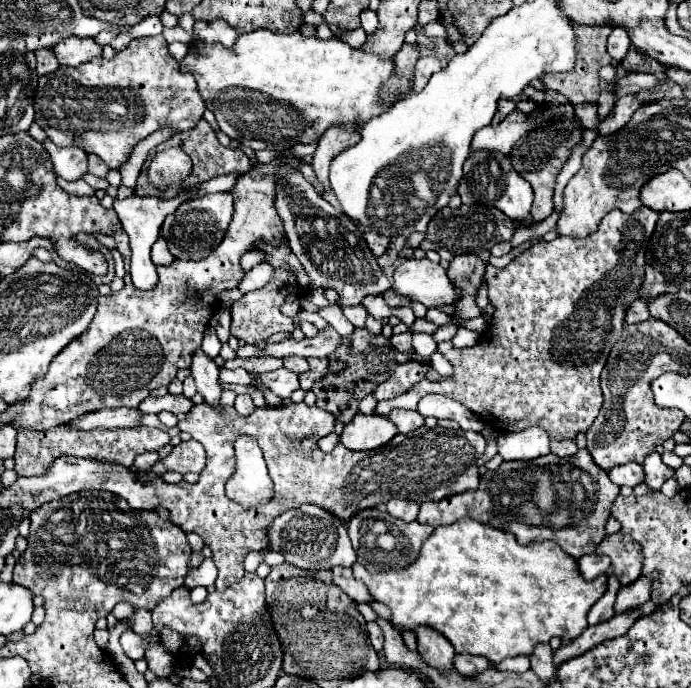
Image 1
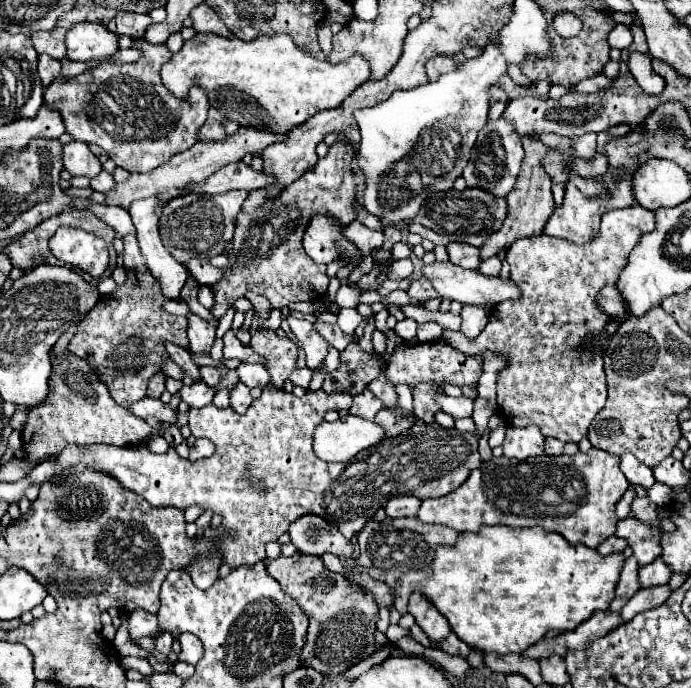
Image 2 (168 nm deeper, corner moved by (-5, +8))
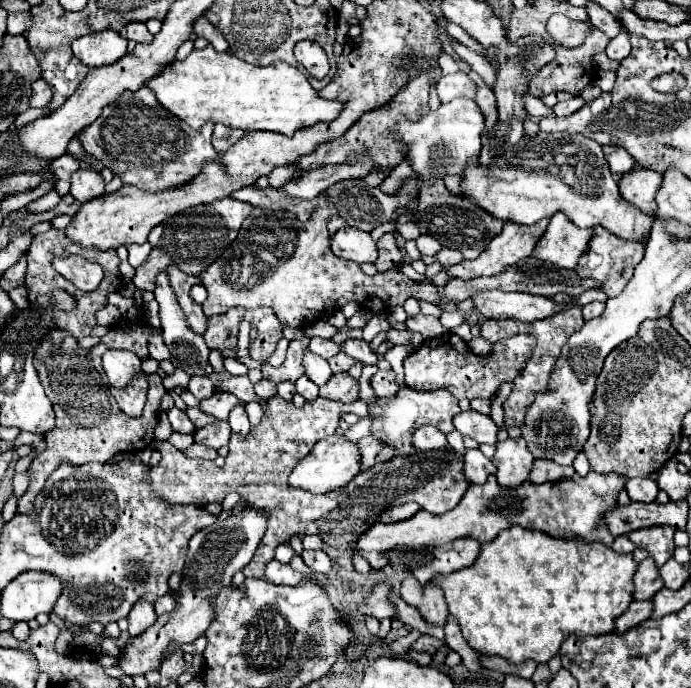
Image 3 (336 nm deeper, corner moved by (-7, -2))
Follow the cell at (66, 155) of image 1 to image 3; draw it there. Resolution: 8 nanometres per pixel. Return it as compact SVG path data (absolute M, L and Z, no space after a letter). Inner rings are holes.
M77 170L71 176L71 196L77 202L89 202L105 194L105 182L95 170Z

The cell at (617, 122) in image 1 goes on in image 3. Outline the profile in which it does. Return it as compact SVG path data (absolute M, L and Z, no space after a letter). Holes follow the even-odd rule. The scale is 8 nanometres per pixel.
M603 146L603 152L607 156L607 162L609 162L613 174L625 174L625 172L633 170L635 160L631 158L631 154L625 148L621 148L621 146Z

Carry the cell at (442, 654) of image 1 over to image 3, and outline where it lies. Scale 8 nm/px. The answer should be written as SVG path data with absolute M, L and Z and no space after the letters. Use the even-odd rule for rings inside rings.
M407 576L401 584L401 598L411 602L429 624L443 626L445 618L449 616L443 590L433 582L419 584L415 576Z

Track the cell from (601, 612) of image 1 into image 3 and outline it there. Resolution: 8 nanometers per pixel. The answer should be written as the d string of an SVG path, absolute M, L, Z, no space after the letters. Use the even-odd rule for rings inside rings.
M647 558L639 564L633 582L635 582L635 600L653 598L663 588L663 580L659 576L659 568L655 566L653 558Z

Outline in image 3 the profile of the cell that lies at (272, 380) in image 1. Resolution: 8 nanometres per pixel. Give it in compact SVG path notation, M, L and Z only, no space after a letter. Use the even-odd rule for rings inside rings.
M301 376L301 378L295 382L295 386L297 386L297 392L299 392L305 400L315 400L315 398L319 396L319 386L313 384L307 376Z

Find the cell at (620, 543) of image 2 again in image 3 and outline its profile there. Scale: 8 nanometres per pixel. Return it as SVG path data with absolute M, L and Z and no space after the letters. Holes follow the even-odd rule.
M617 536L615 542L611 544L611 548L613 548L615 552L619 552L619 554L631 554L631 552L635 550L635 544L633 544L627 536Z

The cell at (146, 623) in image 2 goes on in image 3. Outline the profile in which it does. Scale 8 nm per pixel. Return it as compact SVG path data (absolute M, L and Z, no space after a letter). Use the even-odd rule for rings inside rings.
M137 600L135 606L129 612L129 634L137 636L141 632L147 630L147 626L151 626L155 622L157 614L153 610L153 604L149 604L147 600Z

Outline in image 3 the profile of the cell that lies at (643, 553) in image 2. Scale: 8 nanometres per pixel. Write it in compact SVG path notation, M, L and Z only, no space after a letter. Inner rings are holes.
M651 526L631 532L629 540L635 542L639 548L645 548L657 566L663 566L675 550L673 534L675 530L671 526Z

